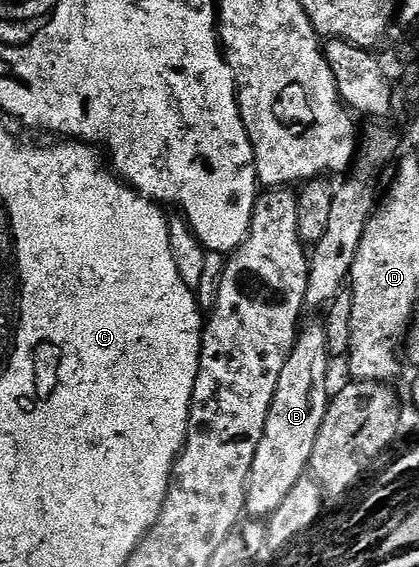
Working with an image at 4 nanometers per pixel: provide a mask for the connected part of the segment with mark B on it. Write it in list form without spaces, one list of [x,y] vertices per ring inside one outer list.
[[[305,322],[299,328],[290,357],[286,357],[286,365],[282,365],[282,377],[278,377],[278,389],[274,389],[274,401],[270,405],[270,413],[266,417],[264,436],[258,445],[258,453],[254,453],[254,465],[248,478],[248,501],[246,504],[247,514],[252,517],[270,516],[272,512],[279,509],[295,483],[306,475],[315,438],[318,437],[323,417],[326,415],[330,398],[330,390],[328,391],[330,356],[326,345],[326,333],[323,322],[307,323]]]

